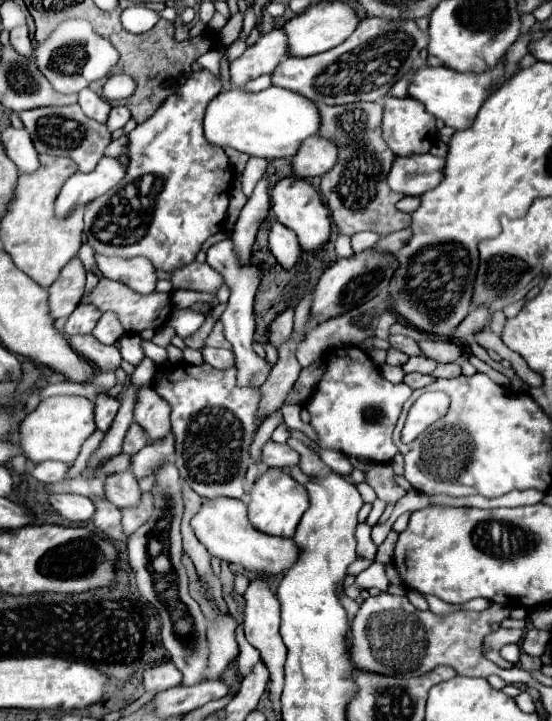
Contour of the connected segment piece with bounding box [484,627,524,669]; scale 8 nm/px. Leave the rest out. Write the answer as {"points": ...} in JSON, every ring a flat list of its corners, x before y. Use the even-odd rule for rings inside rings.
{"points":[[500,627,498,631,490,633,490,635,484,639,484,657,490,659,492,663,496,663,496,665,502,669,514,667,512,663,508,663,508,661,504,661,504,659,500,657,500,650,505,644,511,643,513,641,512,639,519,639,520,641,523,635,524,631,521,629]]}

